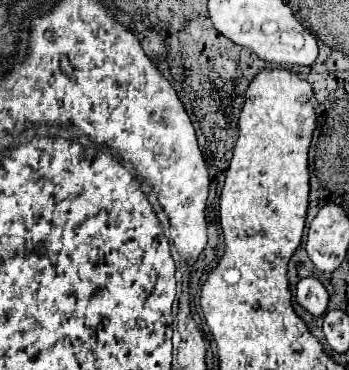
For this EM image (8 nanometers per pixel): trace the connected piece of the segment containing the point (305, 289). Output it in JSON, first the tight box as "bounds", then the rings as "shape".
{"bounds":[296,277,328,317],"shape":[[[308,277],[297,284],[296,300],[312,317],[322,317],[328,307],[328,291],[316,277]]]}

